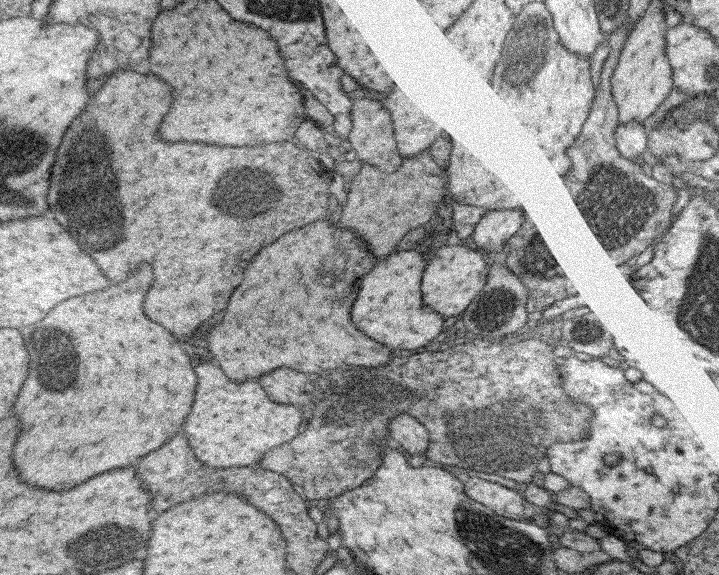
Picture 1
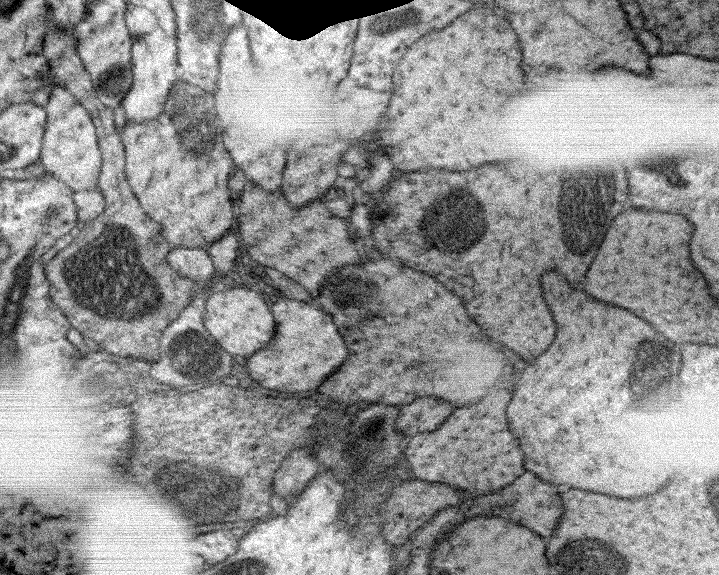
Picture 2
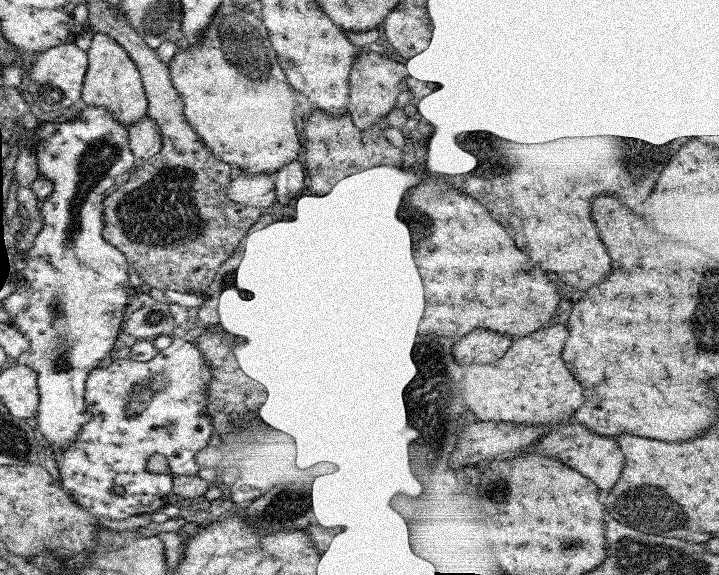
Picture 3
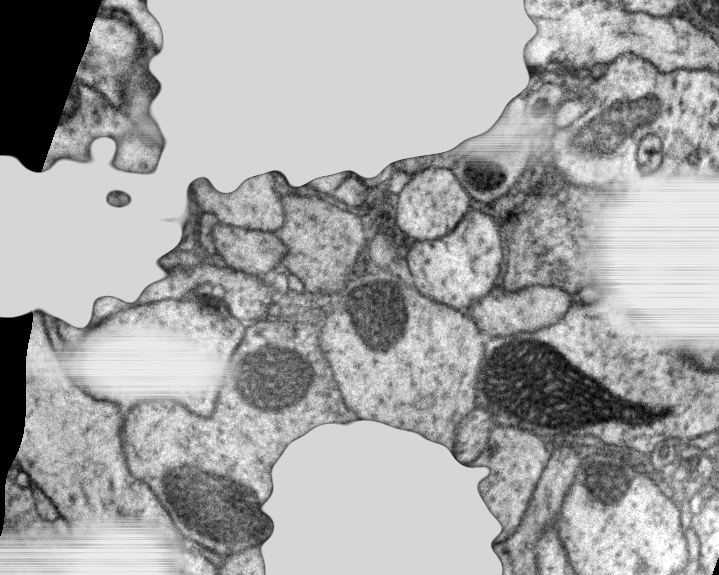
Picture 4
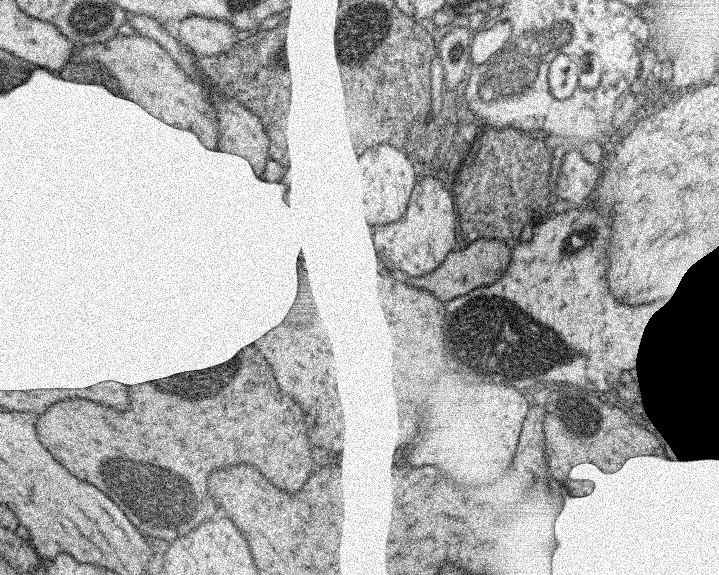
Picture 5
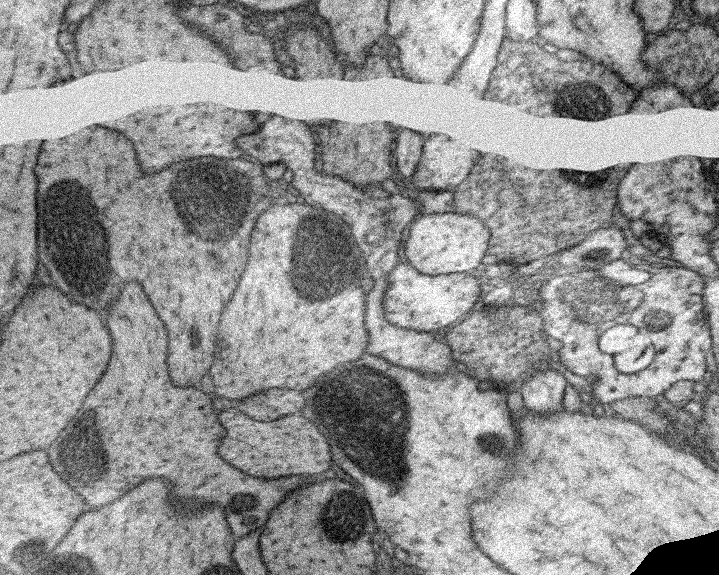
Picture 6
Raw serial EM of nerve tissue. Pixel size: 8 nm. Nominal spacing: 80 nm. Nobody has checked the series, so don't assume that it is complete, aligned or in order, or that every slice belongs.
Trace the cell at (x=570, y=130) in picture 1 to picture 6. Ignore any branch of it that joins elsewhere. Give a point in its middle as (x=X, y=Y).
(x=436, y=5)

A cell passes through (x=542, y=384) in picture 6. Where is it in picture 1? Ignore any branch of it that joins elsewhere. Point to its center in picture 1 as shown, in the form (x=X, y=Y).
(x=502, y=500)

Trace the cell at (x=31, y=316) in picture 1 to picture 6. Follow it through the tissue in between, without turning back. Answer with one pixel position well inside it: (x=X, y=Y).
(x=36, y=389)

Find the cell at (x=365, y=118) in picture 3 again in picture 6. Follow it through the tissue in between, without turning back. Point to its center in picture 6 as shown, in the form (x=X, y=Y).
(x=318, y=71)

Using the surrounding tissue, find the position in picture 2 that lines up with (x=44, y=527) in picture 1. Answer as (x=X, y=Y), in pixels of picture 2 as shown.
(x=644, y=539)

